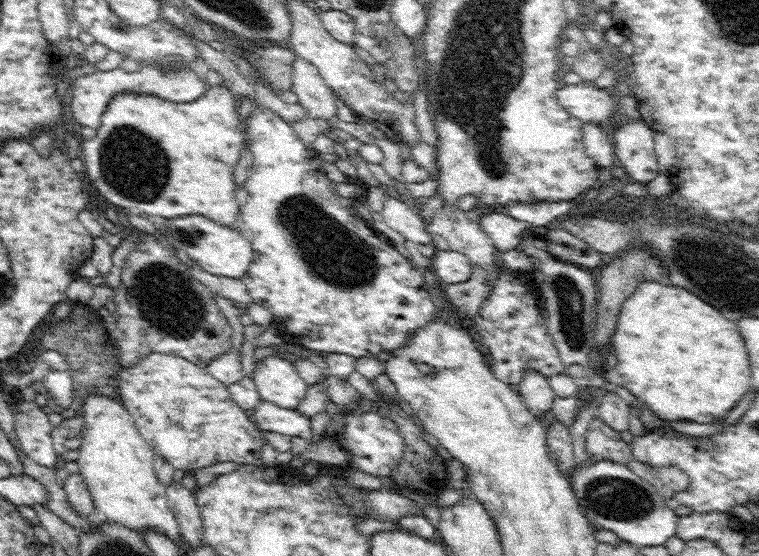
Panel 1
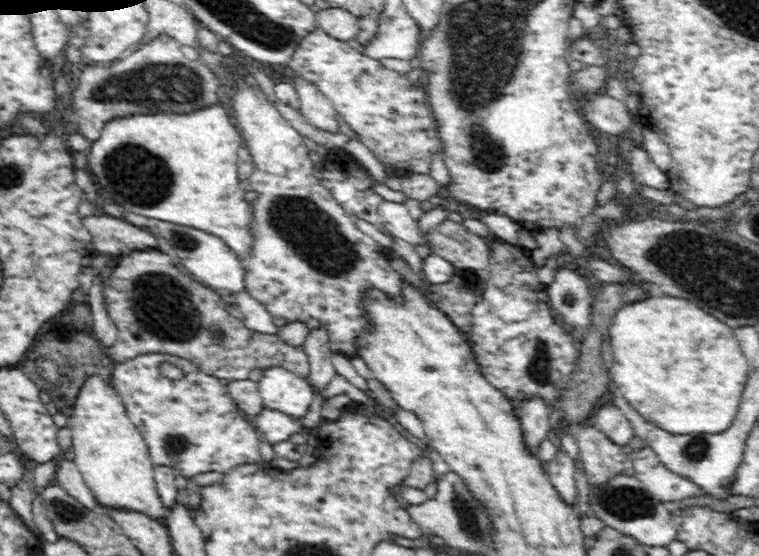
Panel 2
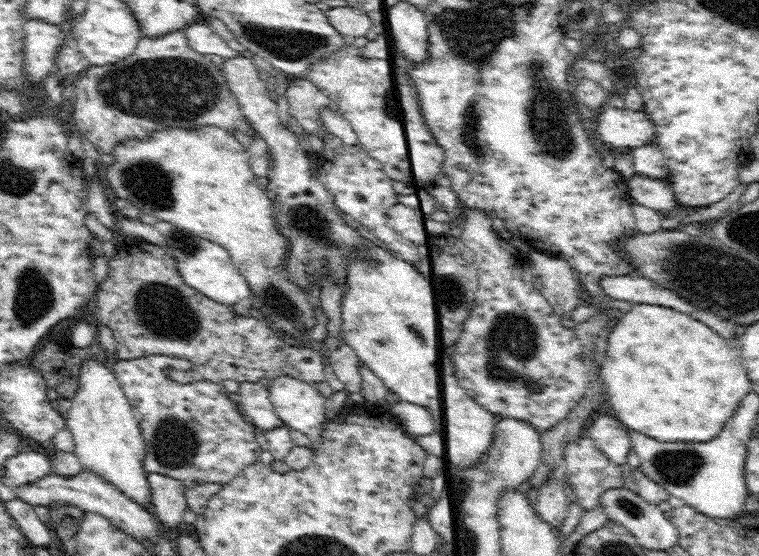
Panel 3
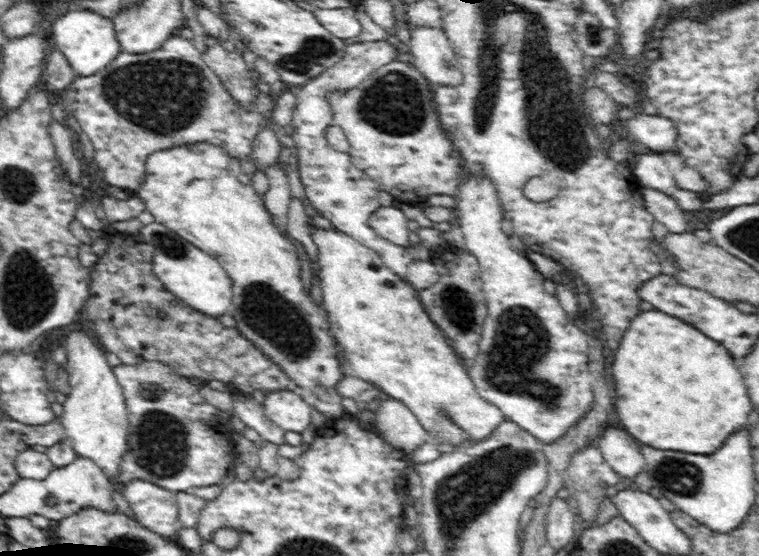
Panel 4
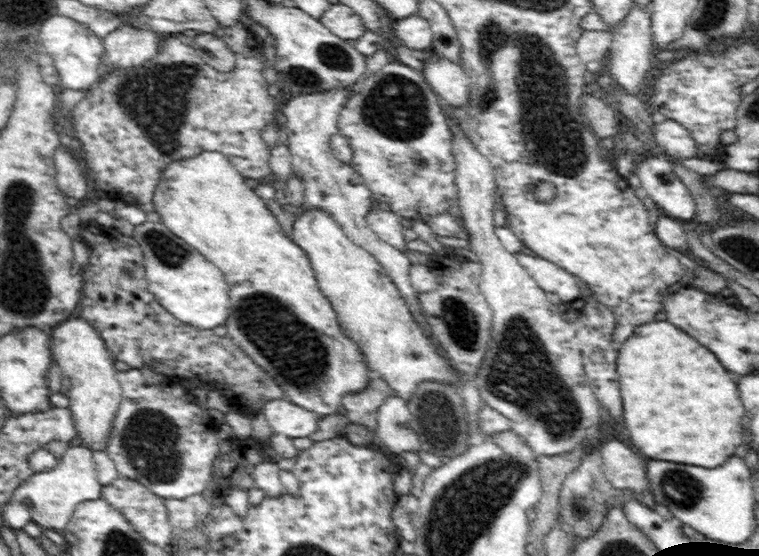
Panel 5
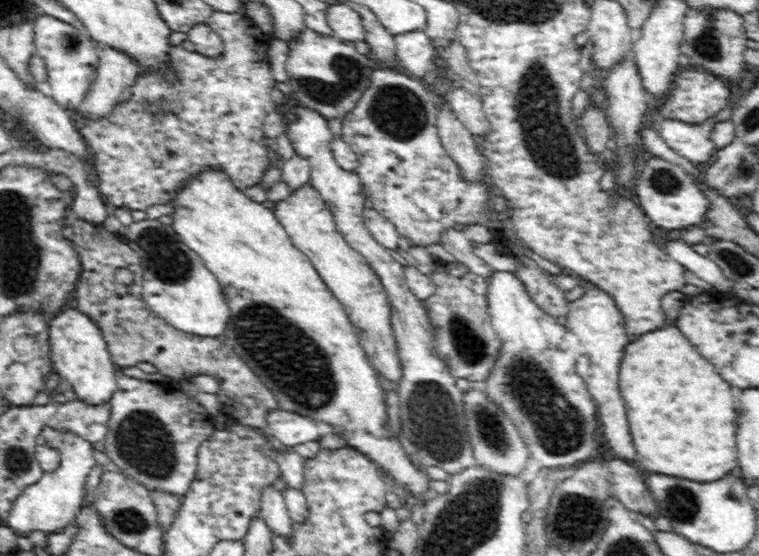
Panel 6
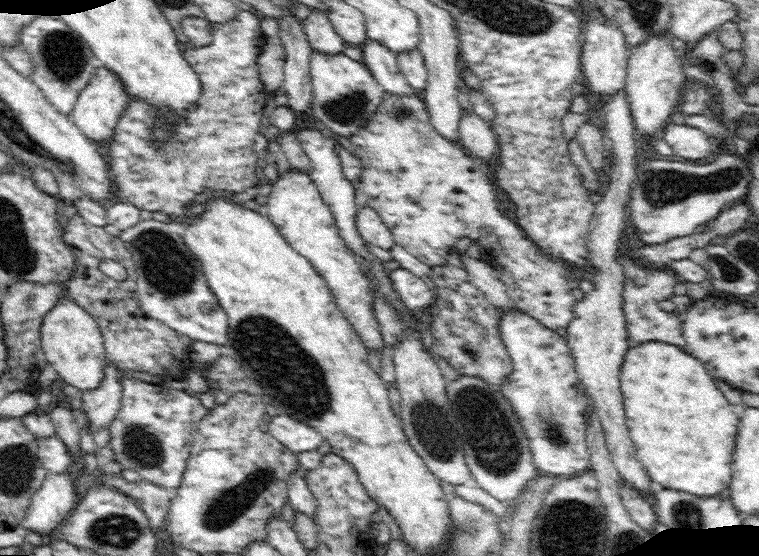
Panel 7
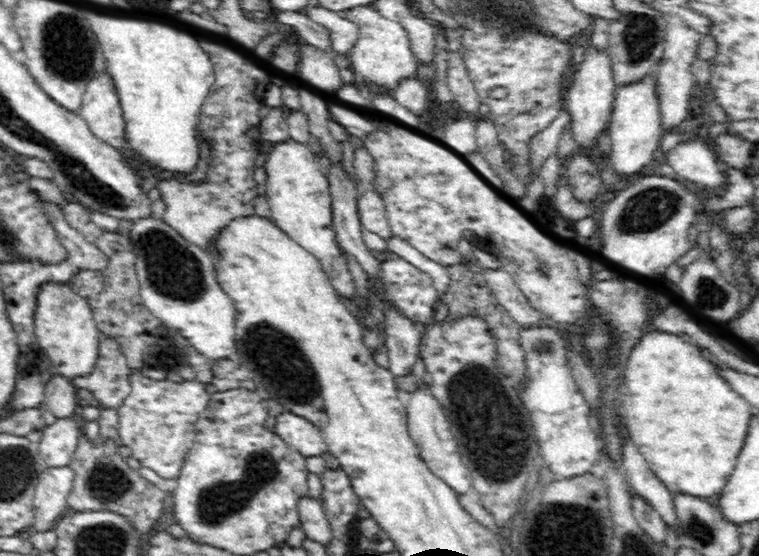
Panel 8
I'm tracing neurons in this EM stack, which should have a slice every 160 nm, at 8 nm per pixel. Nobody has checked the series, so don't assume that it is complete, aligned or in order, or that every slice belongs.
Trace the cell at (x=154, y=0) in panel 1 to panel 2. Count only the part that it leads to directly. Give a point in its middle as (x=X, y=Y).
(x=117, y=21)

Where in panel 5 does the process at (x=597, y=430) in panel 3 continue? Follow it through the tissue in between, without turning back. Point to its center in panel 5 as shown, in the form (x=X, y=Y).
(x=626, y=470)

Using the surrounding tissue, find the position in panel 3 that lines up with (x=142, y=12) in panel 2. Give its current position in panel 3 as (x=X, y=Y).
(x=147, y=11)

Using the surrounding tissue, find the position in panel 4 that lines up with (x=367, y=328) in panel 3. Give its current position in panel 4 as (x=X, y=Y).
(x=355, y=330)

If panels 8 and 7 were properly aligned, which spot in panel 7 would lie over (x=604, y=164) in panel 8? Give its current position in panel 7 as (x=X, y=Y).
(x=609, y=153)

